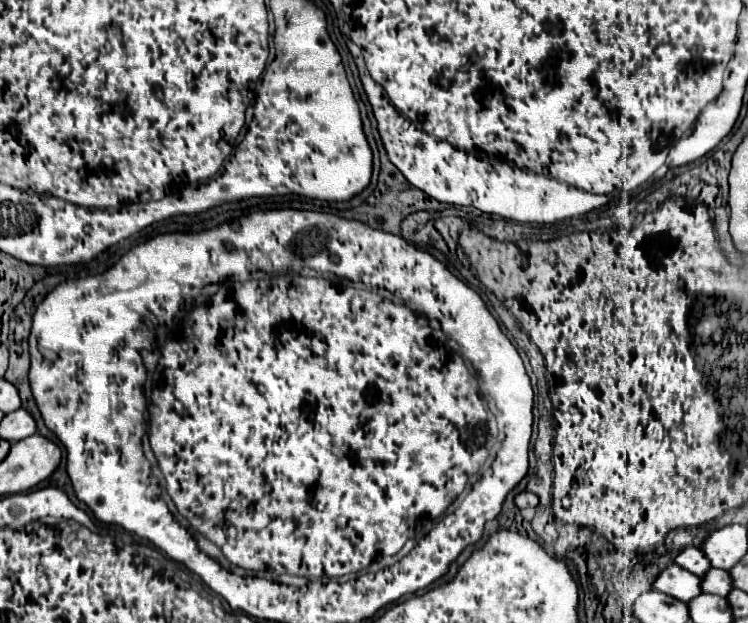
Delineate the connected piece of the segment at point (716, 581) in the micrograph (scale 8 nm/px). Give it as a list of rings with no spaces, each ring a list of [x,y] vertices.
[[[710,568],[710,572],[706,572],[706,576],[702,578],[702,592],[704,594],[728,596],[730,590],[732,590],[732,580],[730,580],[730,574],[726,570]]]

